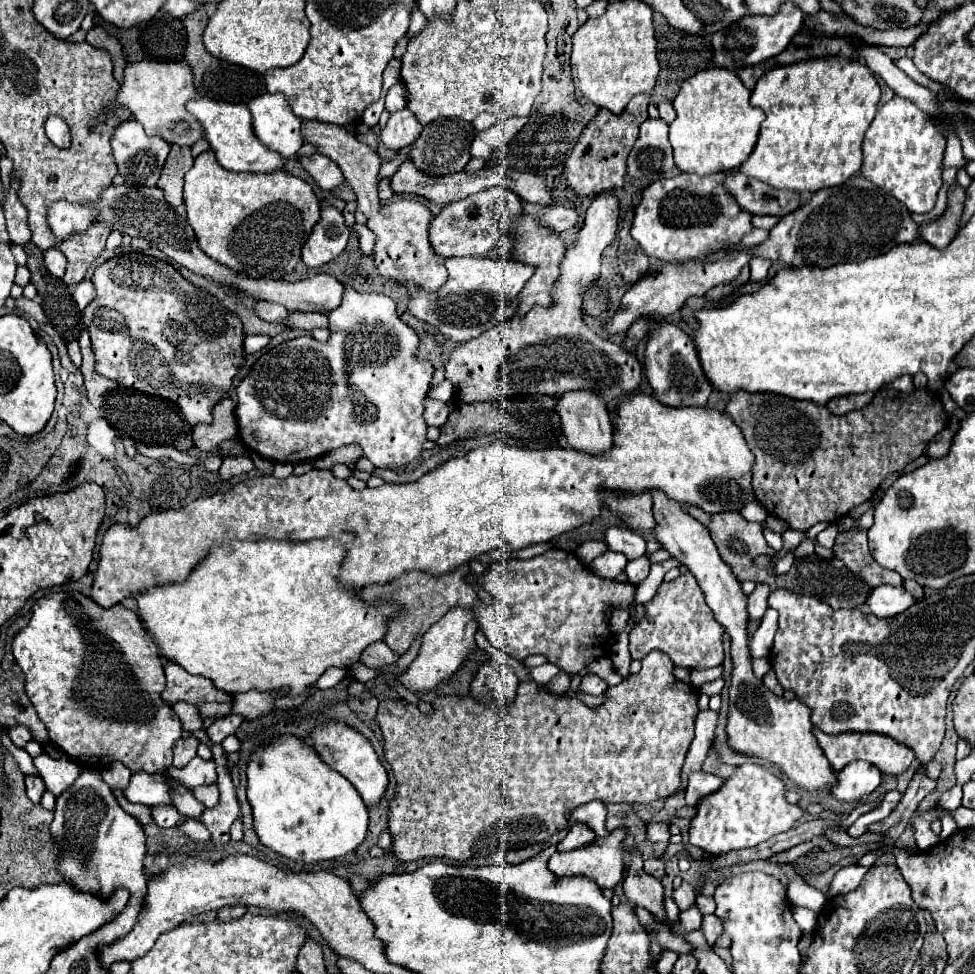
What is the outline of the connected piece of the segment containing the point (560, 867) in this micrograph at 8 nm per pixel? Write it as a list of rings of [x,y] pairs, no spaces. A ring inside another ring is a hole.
[[[620,827],[614,829],[610,833],[606,833],[604,837],[596,837],[594,843],[580,847],[576,851],[566,851],[566,853],[554,853],[548,859],[548,869],[554,873],[556,879],[564,879],[564,877],[590,877],[594,879],[602,889],[614,889],[618,885],[618,881],[624,877],[624,845],[622,841],[626,839],[628,829]]]

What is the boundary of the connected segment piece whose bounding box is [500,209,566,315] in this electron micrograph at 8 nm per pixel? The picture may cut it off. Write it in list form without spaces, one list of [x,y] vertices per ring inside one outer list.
[[[522,209],[518,215],[508,215],[508,219],[502,219],[500,229],[504,231],[504,237],[508,237],[512,243],[512,249],[500,259],[514,259],[536,267],[532,279],[524,285],[524,291],[520,291],[520,315],[524,315],[534,305],[552,305],[552,289],[560,279],[560,261],[566,251],[564,239],[558,237],[558,233],[554,233],[550,227],[546,227],[538,215],[532,215],[526,209]]]

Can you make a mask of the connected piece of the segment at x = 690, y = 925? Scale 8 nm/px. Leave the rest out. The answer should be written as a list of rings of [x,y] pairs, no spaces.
[[[696,903],[686,909],[686,911],[680,911],[676,923],[668,923],[664,921],[672,933],[684,933],[684,931],[692,931],[692,929],[700,929],[700,921],[702,921],[702,913],[700,909],[696,907]]]

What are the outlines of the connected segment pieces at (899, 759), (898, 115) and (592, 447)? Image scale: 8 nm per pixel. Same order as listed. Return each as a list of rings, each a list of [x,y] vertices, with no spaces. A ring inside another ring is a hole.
[[[814,727],[812,733],[818,739],[818,745],[822,747],[824,755],[828,757],[828,763],[834,771],[840,771],[846,763],[850,763],[854,759],[864,759],[864,761],[876,765],[884,775],[900,775],[914,761],[914,751],[910,747],[902,747],[900,743],[896,743],[894,739],[888,739],[886,735],[874,735],[874,733],[860,735],[860,733],[854,733],[854,731],[840,733],[840,735],[828,735],[828,733],[820,731],[818,727]]]
[[[892,97],[870,123],[864,137],[862,175],[876,187],[892,193],[912,213],[928,213],[936,205],[942,187],[942,159],[946,139],[936,131],[934,119],[908,103],[908,99]]]
[[[564,391],[564,395],[558,395],[556,413],[560,415],[562,431],[574,449],[598,455],[612,447],[612,419],[608,407],[596,399],[596,391]]]

